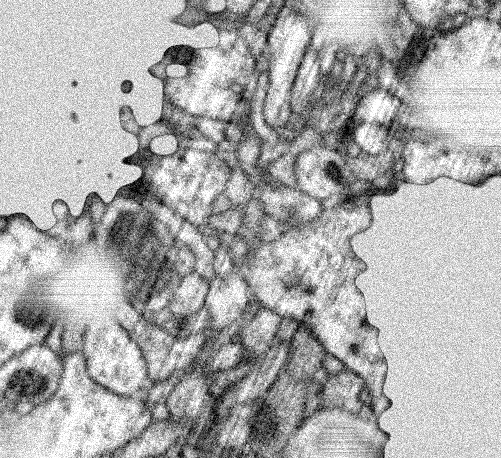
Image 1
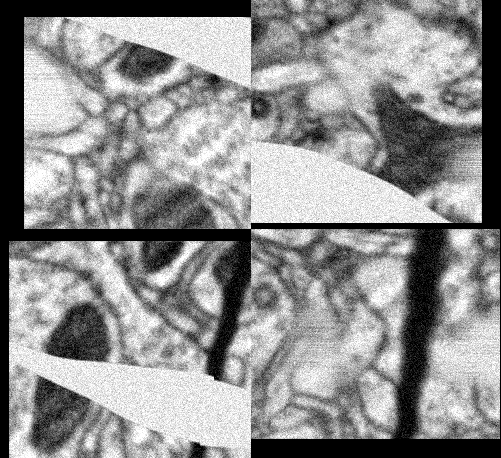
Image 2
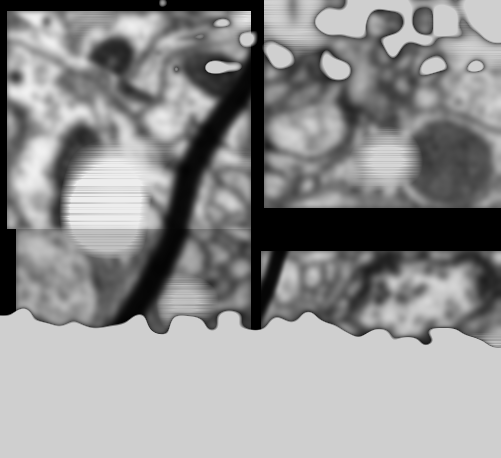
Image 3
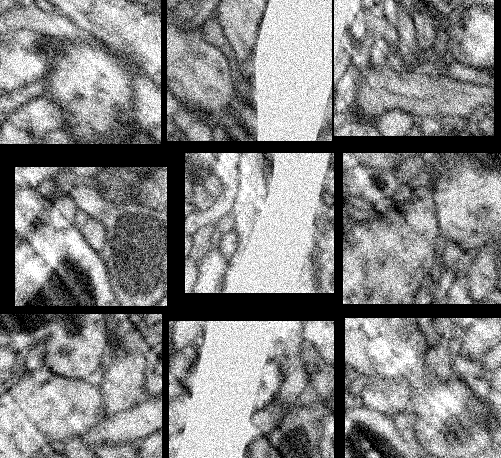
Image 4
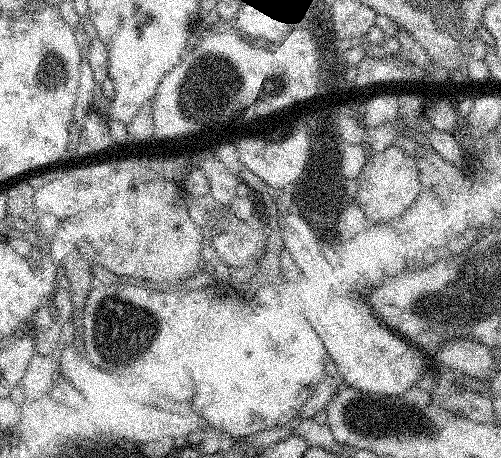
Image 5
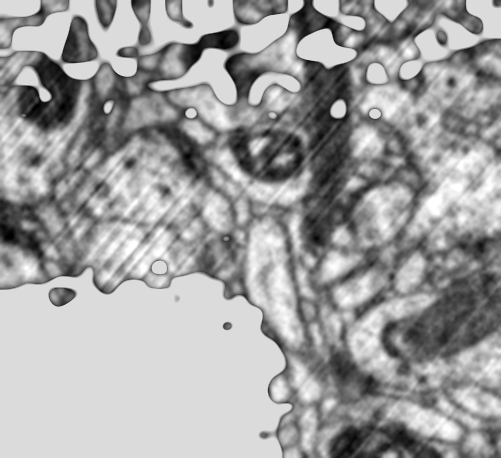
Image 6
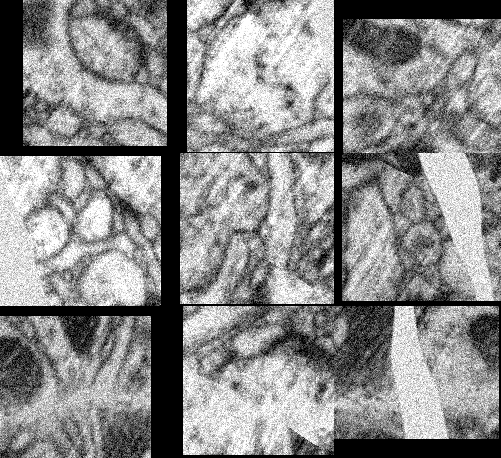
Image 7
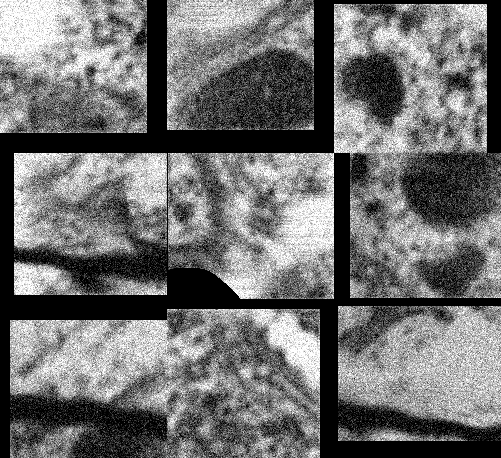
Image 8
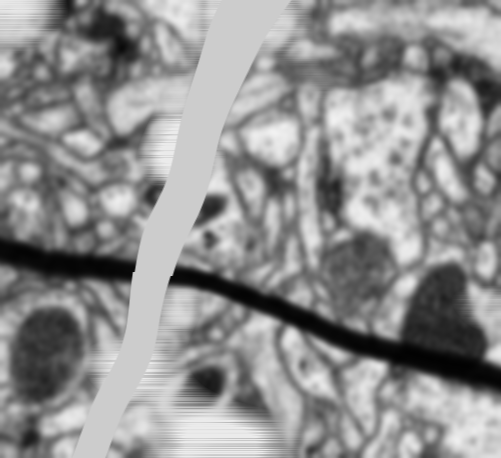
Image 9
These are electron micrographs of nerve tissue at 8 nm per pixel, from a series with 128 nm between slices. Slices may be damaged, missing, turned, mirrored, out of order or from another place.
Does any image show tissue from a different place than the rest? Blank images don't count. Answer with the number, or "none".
8

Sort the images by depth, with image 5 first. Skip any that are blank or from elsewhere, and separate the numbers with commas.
5, 6, 7, 2, 3, 1, 4, 9

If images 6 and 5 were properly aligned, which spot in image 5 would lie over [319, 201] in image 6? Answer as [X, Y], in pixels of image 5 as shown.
[317, 173]

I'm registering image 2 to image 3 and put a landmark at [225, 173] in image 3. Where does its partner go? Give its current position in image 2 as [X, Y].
[233, 375]

